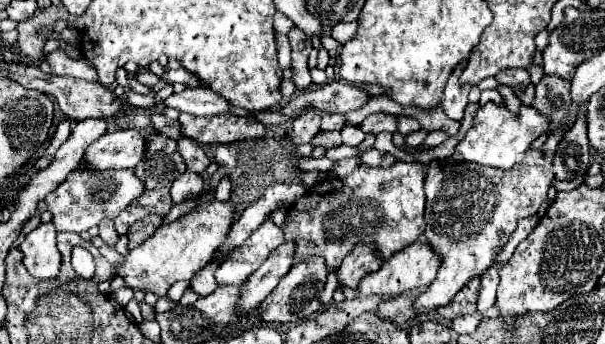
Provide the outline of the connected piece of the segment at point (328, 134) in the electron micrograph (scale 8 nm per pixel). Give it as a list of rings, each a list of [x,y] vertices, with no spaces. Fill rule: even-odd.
[[[321,131],[321,133],[311,141],[311,145],[321,145],[321,147],[325,147],[325,149],[339,147],[339,145],[343,145],[341,133],[339,133],[339,131]]]

